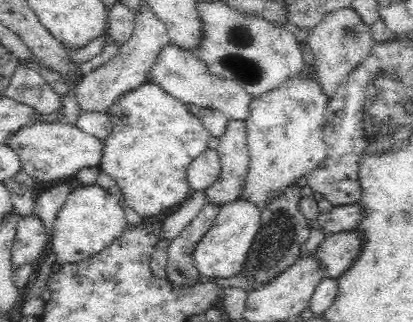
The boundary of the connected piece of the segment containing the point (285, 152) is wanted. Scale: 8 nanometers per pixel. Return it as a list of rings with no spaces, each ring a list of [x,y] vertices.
[[[303,65],[302,71],[300,71],[300,75],[297,75],[296,78],[288,79],[287,81],[284,81],[277,89],[264,93],[261,97],[254,98],[250,103],[250,113],[245,119],[247,131],[247,145],[249,149],[249,166],[244,180],[244,187],[242,188],[242,193],[240,194],[239,199],[246,199],[250,203],[254,203],[257,209],[260,210],[264,209],[264,205],[266,205],[266,203],[268,203],[268,201],[270,201],[272,197],[276,197],[276,195],[282,195],[282,191],[284,191],[286,187],[290,187],[290,185],[294,186],[298,179],[302,179],[302,177],[310,173],[312,169],[316,169],[316,167],[320,165],[320,162],[326,159],[326,155],[328,153],[327,144],[324,142],[323,138],[323,117],[325,111],[327,110],[328,97],[322,92],[320,84],[318,84],[317,75],[306,74],[306,72],[303,72],[304,67],[305,65]]]

